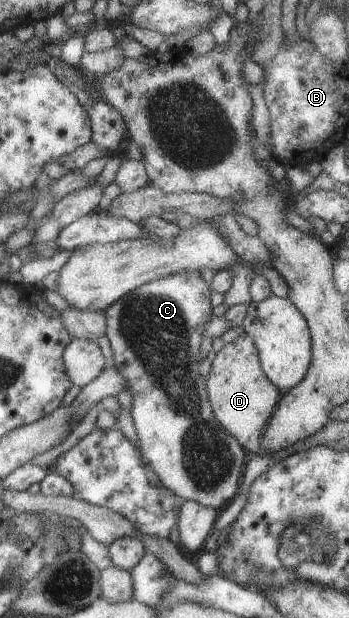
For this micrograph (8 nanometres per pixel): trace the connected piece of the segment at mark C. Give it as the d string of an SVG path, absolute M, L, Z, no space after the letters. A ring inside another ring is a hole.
M180 270L150 280L126 292L105 308L104 334L112 349L112 364L122 380L126 380L124 390L128 390L133 400L129 412L143 460L156 474L159 482L182 501L192 500L219 512L237 496L246 460L245 450L216 422L205 380L200 375L199 363L196 361L204 326L213 317L210 291L209 284L200 278L198 271Z

